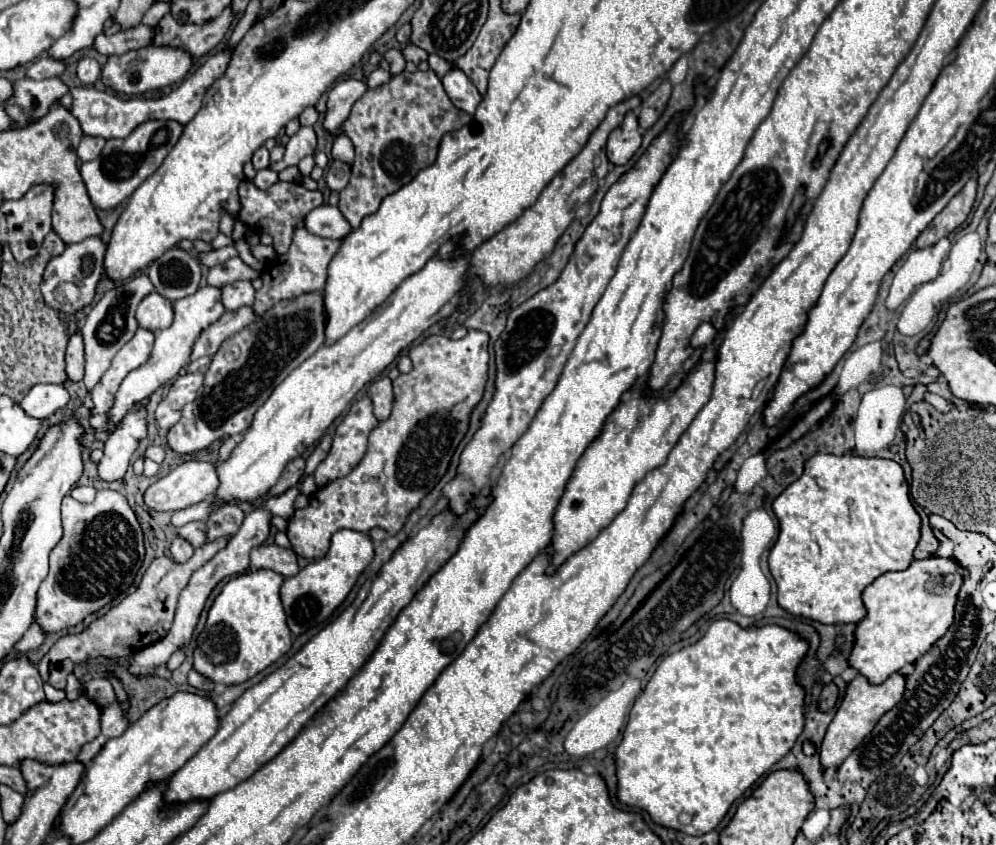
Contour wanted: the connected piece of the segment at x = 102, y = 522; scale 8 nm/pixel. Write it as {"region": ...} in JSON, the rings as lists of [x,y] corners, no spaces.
{"region":[[[98,490],[96,500],[92,504],[76,502],[72,496],[64,498],[62,502],[62,526],[64,536],[54,546],[50,554],[50,574],[44,578],[38,590],[38,606],[36,606],[36,620],[38,624],[50,634],[60,632],[68,626],[76,626],[86,616],[98,612],[106,604],[114,602],[120,594],[124,594],[140,570],[144,562],[144,532],[140,522],[130,508],[128,500],[114,490]]]}

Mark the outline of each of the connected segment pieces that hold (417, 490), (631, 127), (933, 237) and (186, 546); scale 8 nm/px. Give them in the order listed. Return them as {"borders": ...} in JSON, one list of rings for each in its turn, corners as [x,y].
{"borders":[[[[468,330],[468,334],[460,340],[452,340],[448,336],[430,336],[422,344],[410,350],[410,360],[414,364],[412,372],[400,374],[394,384],[394,408],[388,420],[380,422],[368,440],[368,452],[362,462],[346,476],[330,482],[324,488],[318,488],[316,494],[310,496],[310,504],[302,510],[296,510],[294,516],[288,520],[288,538],[292,542],[292,550],[298,556],[318,560],[324,558],[330,546],[330,538],[338,530],[356,530],[368,534],[372,528],[382,528],[388,536],[396,536],[410,512],[418,508],[422,498],[444,478],[448,466],[452,462],[454,450],[464,440],[470,414],[476,404],[484,396],[484,386],[488,382],[488,344],[490,336],[480,330]]],[[[628,112],[622,126],[618,126],[608,138],[608,160],[616,166],[624,166],[636,154],[642,144],[642,134],[638,130],[638,118],[634,112]]],[[[976,178],[968,180],[966,186],[962,188],[962,192],[958,192],[950,204],[928,224],[928,228],[918,236],[916,240],[916,246],[918,248],[928,248],[928,246],[934,246],[940,238],[948,236],[950,232],[954,232],[956,228],[960,228],[966,220],[968,220],[968,214],[972,212],[972,206],[976,202],[976,188],[978,188],[978,182]]],[[[176,536],[172,546],[170,546],[170,552],[172,552],[172,558],[176,558],[176,562],[186,562],[192,556],[194,548],[192,548],[192,544],[188,540]]]]}

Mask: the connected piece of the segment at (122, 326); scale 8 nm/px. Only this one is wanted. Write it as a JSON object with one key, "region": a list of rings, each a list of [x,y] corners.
{"region":[[[138,274],[132,280],[124,282],[122,286],[106,292],[102,296],[102,300],[92,308],[92,312],[88,314],[88,320],[84,324],[84,328],[80,330],[82,338],[84,338],[84,358],[86,358],[86,374],[84,374],[84,384],[88,390],[92,390],[102,374],[110,368],[112,358],[116,356],[116,352],[132,340],[132,336],[138,330],[138,320],[136,320],[136,308],[140,304],[140,300],[144,296],[148,296],[154,290],[152,282],[144,276]]]}

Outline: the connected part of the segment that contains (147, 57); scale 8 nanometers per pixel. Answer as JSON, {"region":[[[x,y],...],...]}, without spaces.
{"region":[[[150,42],[138,50],[130,50],[122,56],[110,56],[106,66],[102,68],[102,82],[120,94],[142,94],[148,90],[158,90],[170,84],[180,82],[192,66],[192,54],[188,50],[176,46],[156,46]]]}

